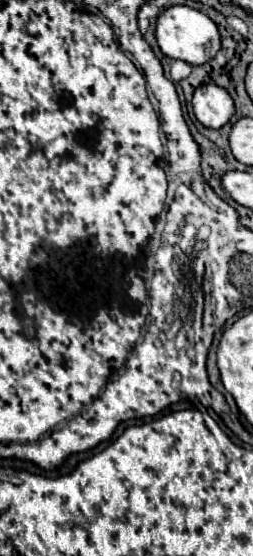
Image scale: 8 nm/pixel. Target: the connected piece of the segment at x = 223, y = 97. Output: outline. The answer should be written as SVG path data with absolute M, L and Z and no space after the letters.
M203 83L193 93L195 117L207 129L221 129L229 121L233 109L231 95L215 83Z

